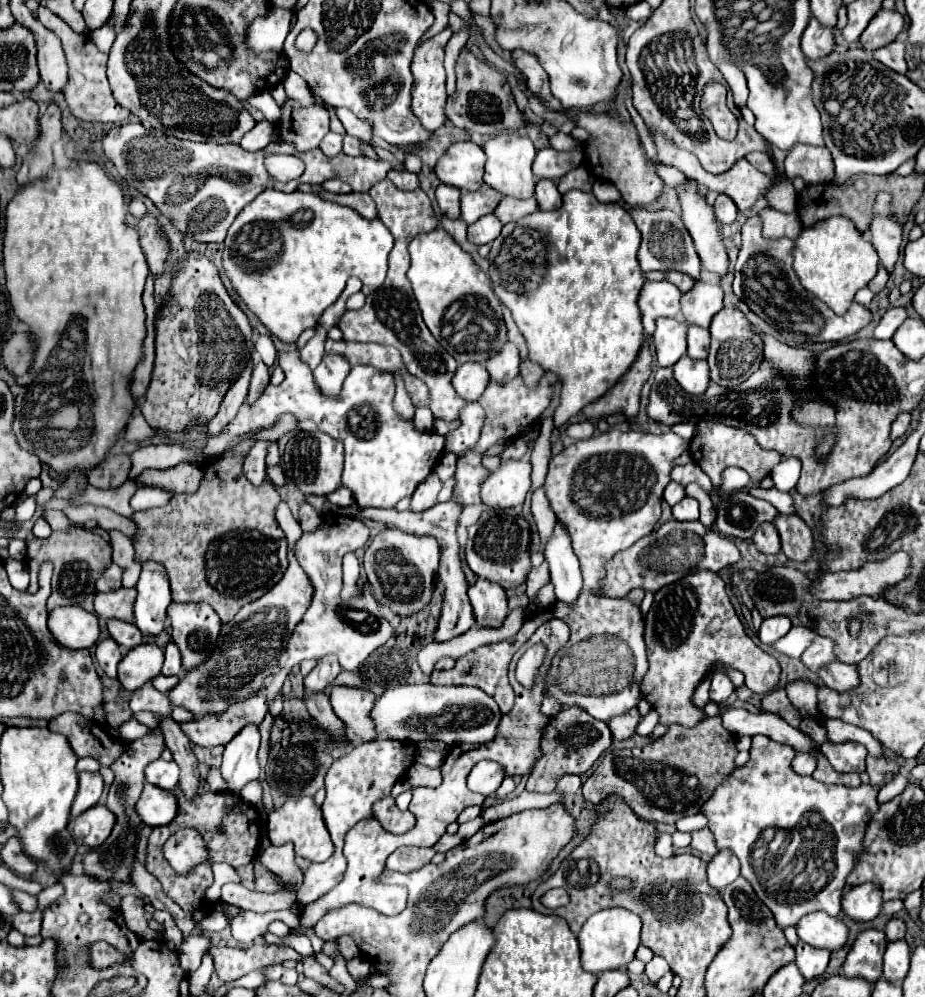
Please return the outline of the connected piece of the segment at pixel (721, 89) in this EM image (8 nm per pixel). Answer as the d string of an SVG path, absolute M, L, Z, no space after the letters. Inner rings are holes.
M711 82L705 86L703 92L703 112L709 116L717 136L723 140L735 140L735 128L737 128L737 118L735 114L727 108L727 90L723 84Z

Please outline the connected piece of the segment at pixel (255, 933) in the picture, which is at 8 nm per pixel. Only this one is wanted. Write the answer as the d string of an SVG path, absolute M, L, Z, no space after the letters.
M241 910L233 920L231 920L231 934L235 940L243 944L251 944L255 938L263 936L268 931L271 922L282 921L289 928L294 929L300 923L300 918L291 910L280 910L265 913L251 912L251 910Z

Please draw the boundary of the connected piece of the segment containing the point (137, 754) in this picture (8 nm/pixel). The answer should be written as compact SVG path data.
M153 728L147 736L135 740L129 744L127 754L115 762L113 772L115 772L115 782L111 784L111 790L107 794L107 808L115 814L115 828L111 836L97 848L89 850L83 854L83 872L89 878L95 878L99 882L119 882L119 884L131 884L131 870L133 870L133 860L137 856L137 842L139 842L139 830L143 828L143 820L135 810L135 804L139 800L139 794L145 784L145 768L153 760L161 758L161 752L165 748L165 738L161 728Z

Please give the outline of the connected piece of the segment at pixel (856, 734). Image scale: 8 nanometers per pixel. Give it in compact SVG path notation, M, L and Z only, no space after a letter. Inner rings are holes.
M831 718L819 720L819 722L827 730L827 738L833 744L857 742L857 744L863 744L869 750L869 754L873 754L873 756L879 756L883 752L881 744L867 730L863 730L859 726L851 726L847 722L843 722L843 720L831 720Z

